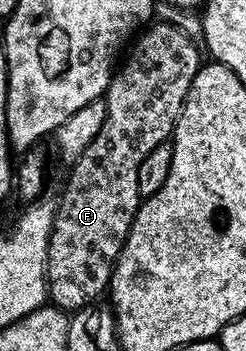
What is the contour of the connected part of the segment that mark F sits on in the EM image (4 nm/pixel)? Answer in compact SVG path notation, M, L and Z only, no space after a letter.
M173 22L150 23L132 44L124 53L109 82L109 88L105 91L103 126L83 150L83 154L72 161L73 173L61 192L61 201L58 199L55 204L53 229L47 246L45 282L52 307L60 308L66 314L88 308L106 295L113 267L123 250L125 239L131 230L131 222L143 199L137 192L139 162L143 162L143 158L147 158L147 154L151 154L155 146L166 143L172 137L179 114L185 109L185 99L191 90L191 82L203 63L203 57L197 53L198 45L191 38L187 38L187 34L183 34L183 30L179 30Z

